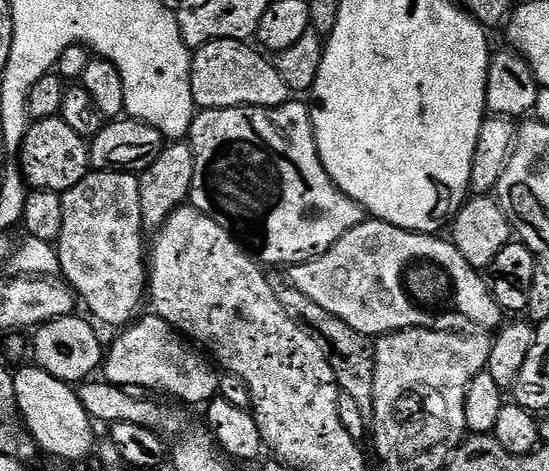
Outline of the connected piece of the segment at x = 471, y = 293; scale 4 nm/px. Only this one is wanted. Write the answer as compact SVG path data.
M363 219L323 257L305 261L303 265L289 266L288 281L308 295L316 307L324 307L324 311L344 319L348 327L365 337L377 339L387 333L410 329L410 305L406 305L398 281L386 281L382 269L402 269L402 261L410 261L410 257L434 257L434 261L446 261L450 273L454 273L454 281L458 281L458 297L462 297L462 309L466 309L466 323L475 325L473 328L478 331L501 329L504 311L488 291L485 276L473 269L460 251L456 251L453 241L442 239L429 233L413 233L392 223Z

